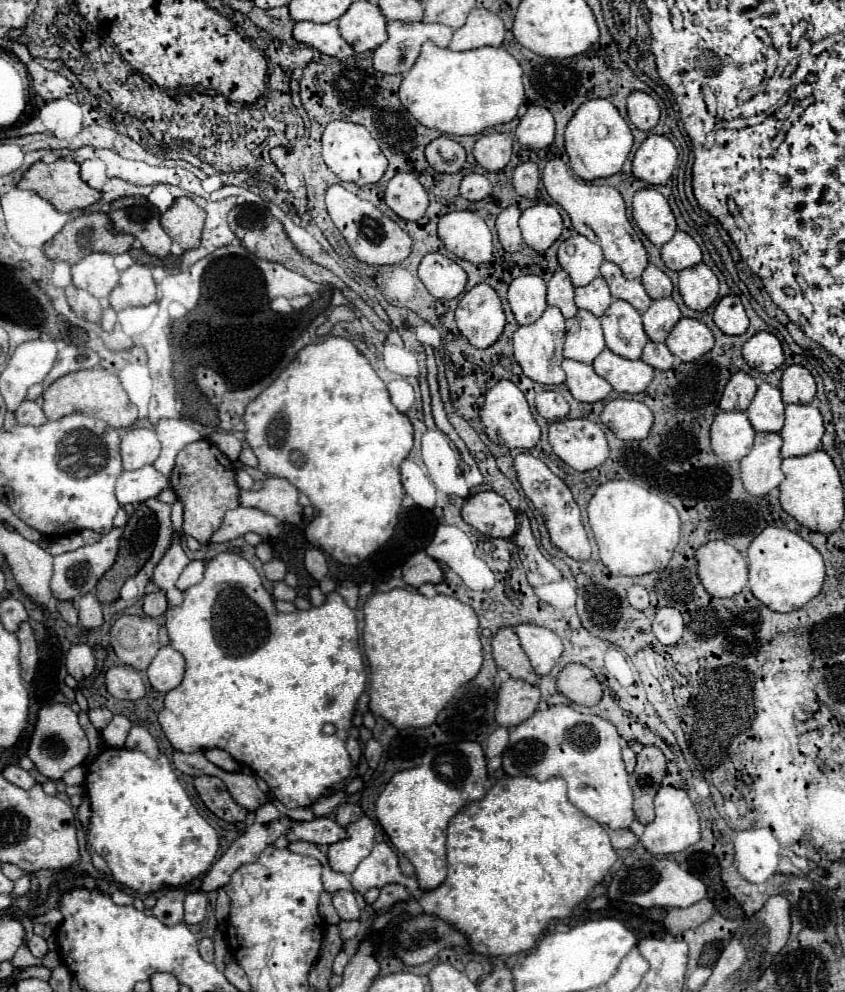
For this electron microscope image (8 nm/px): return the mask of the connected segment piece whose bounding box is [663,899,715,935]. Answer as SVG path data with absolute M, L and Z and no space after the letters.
M701 899L697 905L691 905L691 907L685 907L685 909L669 909L663 923L665 923L665 929L671 935L679 935L687 929L699 927L713 913L715 913L715 907L713 907L711 899Z

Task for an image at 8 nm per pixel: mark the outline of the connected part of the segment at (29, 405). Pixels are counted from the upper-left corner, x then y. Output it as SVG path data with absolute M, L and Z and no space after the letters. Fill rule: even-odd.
M23 401L15 411L15 419L19 425L43 425L47 421L43 409L35 401Z

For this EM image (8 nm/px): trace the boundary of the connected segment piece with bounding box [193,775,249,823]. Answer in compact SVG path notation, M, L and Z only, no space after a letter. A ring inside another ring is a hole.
M199 775L195 777L195 789L199 793L199 797L203 799L203 803L207 805L207 809L211 813L215 813L217 817L229 821L229 823L235 823L235 821L245 821L249 811L241 805L237 805L227 787L223 785L221 779L217 777L207 777L207 775Z

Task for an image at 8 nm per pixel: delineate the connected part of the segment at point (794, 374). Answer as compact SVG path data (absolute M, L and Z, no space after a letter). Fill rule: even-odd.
M789 365L781 377L781 393L785 403L811 403L817 385L803 365Z

